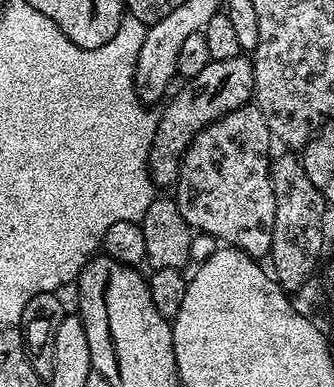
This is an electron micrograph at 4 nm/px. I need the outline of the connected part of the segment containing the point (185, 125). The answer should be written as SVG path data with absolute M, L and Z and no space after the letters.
M245 55L227 58L224 61L210 60L206 69L183 86L157 115L155 137L149 150L149 179L154 188L172 188L181 168L181 158L191 141L207 125L222 119L227 113L246 106L252 100L254 69L252 60Z

